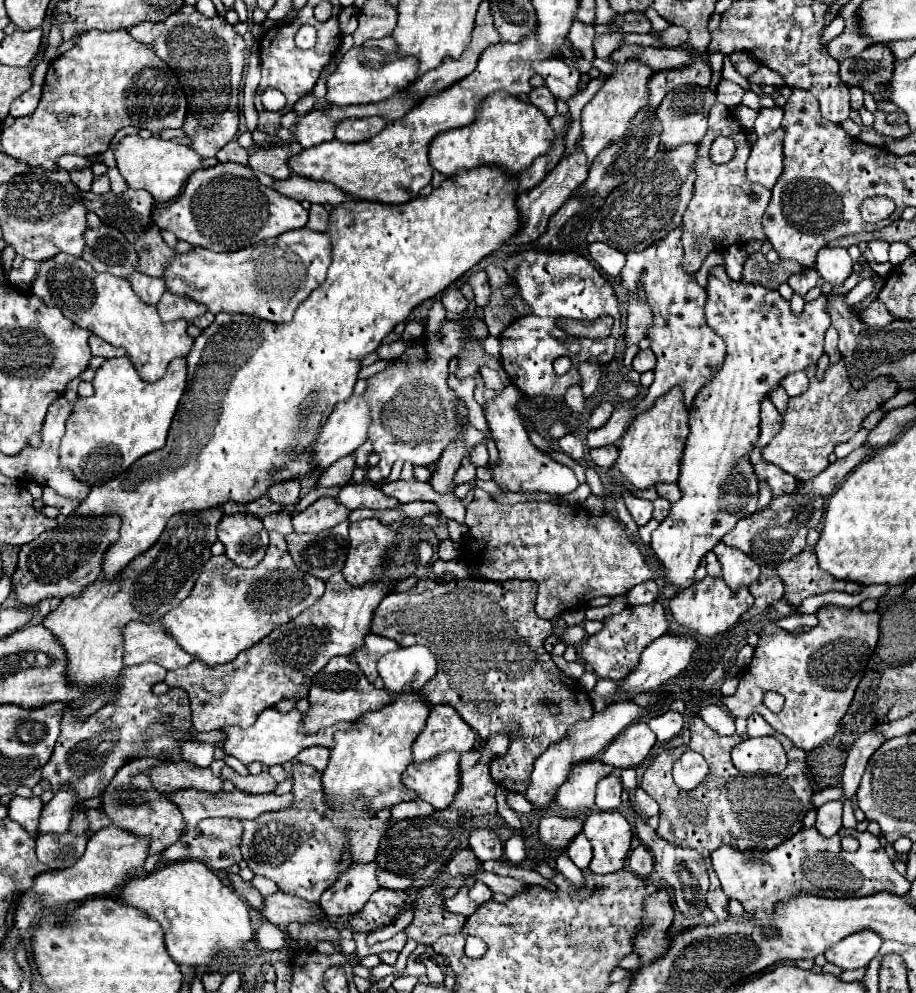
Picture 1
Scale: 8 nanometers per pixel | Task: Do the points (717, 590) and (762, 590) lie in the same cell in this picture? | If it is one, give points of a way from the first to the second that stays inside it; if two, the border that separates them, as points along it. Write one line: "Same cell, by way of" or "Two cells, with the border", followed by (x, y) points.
Two cells, with the border (739, 623), (740, 616), (743, 616), (744, 612), (747, 612), (751, 607), (753, 607), (755, 602), (755, 598), (752, 596), (749, 587)

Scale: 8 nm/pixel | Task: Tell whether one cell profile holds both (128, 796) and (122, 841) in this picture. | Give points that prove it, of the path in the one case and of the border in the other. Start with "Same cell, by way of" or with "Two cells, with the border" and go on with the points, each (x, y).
Two cells, with the border (113, 823), (117, 827), (125, 828), (125, 831), (132, 832), (133, 835), (149, 837), (149, 855)

